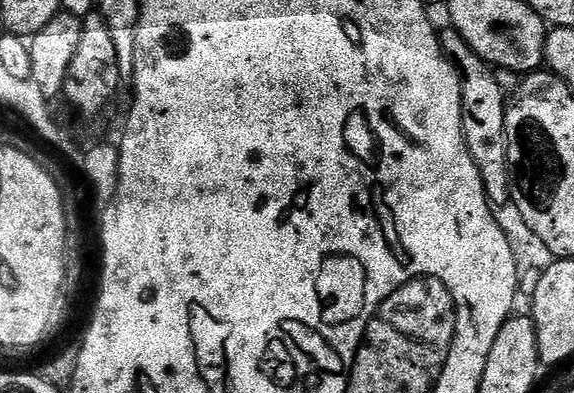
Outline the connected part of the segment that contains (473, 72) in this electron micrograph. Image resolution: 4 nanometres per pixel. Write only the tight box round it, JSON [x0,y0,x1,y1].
[439,26,512,205]

